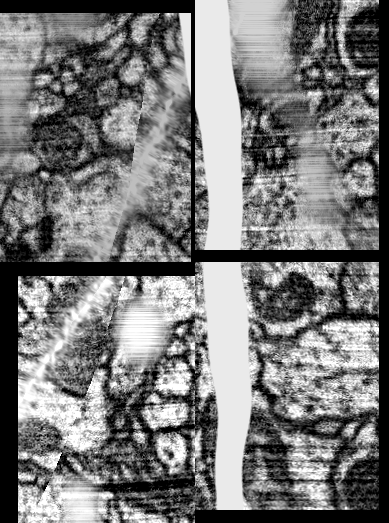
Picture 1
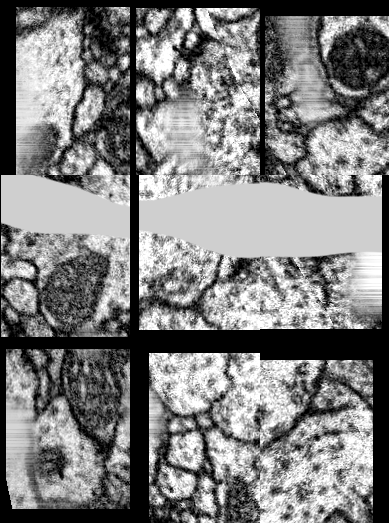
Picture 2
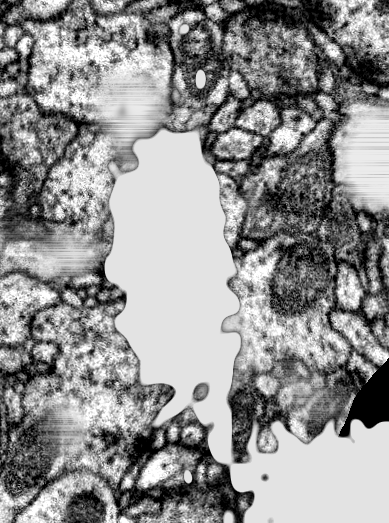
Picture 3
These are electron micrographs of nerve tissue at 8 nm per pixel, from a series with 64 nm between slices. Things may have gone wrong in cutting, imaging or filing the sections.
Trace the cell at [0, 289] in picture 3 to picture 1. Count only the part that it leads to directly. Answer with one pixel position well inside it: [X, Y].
[348, 131]

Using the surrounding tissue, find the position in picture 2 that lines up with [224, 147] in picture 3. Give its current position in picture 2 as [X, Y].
[190, 447]

